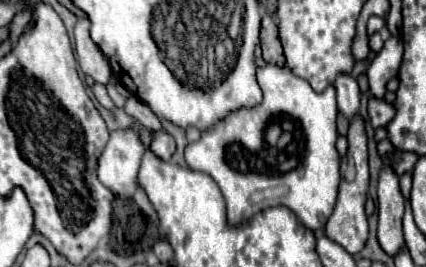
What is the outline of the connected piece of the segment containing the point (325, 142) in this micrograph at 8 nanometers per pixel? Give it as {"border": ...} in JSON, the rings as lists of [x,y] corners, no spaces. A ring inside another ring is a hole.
{"border":[[[266,64],[262,68],[258,68],[256,72],[258,80],[260,80],[260,88],[264,92],[264,98],[258,106],[252,108],[244,108],[244,110],[236,110],[232,114],[228,114],[228,118],[222,118],[220,122],[216,122],[216,126],[212,126],[212,130],[204,130],[200,140],[190,142],[186,146],[184,158],[186,164],[192,170],[198,172],[206,172],[214,178],[214,182],[218,184],[218,188],[222,190],[222,196],[226,200],[226,208],[228,208],[228,222],[230,224],[242,224],[244,220],[248,220],[250,216],[254,216],[256,212],[270,208],[270,206],[288,206],[290,210],[296,212],[298,220],[310,228],[310,230],[318,230],[322,228],[336,204],[336,194],[338,194],[338,186],[340,186],[340,156],[336,152],[336,88],[330,84],[324,92],[316,92],[304,78],[292,74],[290,68],[286,66],[274,66],[274,64]],[[274,114],[284,114],[290,118],[290,144],[284,150],[274,150],[272,146],[268,146],[266,142],[266,124],[270,122],[270,118]],[[280,186],[286,186],[288,192],[286,194],[276,194],[276,192],[268,192]]]}

